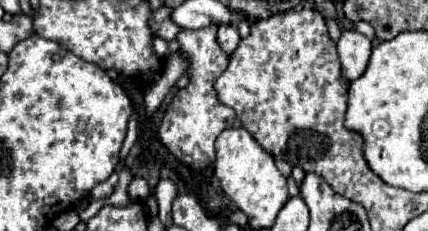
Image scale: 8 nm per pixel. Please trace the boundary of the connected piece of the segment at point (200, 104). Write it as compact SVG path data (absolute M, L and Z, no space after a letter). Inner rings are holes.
M205 26L199 30L181 30L177 34L179 52L187 54L189 84L181 88L173 100L165 106L163 118L159 122L161 144L187 166L197 166L207 170L215 162L215 138L235 124L235 112L217 100L213 84L217 76L227 68L227 54L217 44L217 26Z

